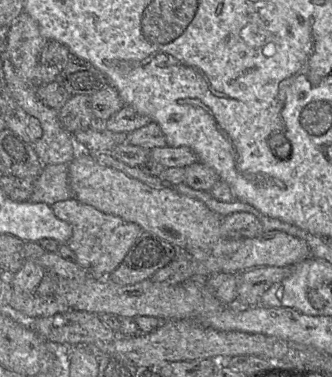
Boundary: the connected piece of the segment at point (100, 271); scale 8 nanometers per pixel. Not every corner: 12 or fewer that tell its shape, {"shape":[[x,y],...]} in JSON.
{"shape":[[73,198],[51,206],[72,227],[75,263],[106,279],[142,228]]}

